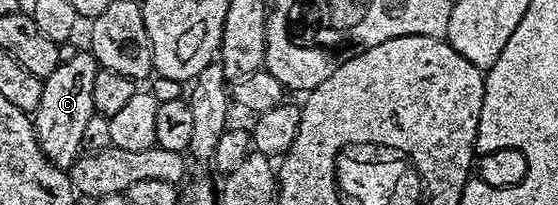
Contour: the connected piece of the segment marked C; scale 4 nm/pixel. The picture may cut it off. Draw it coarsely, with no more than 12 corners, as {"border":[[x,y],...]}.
{"border":[[67,55],[44,79],[36,139],[71,167],[94,108],[96,57]]}

